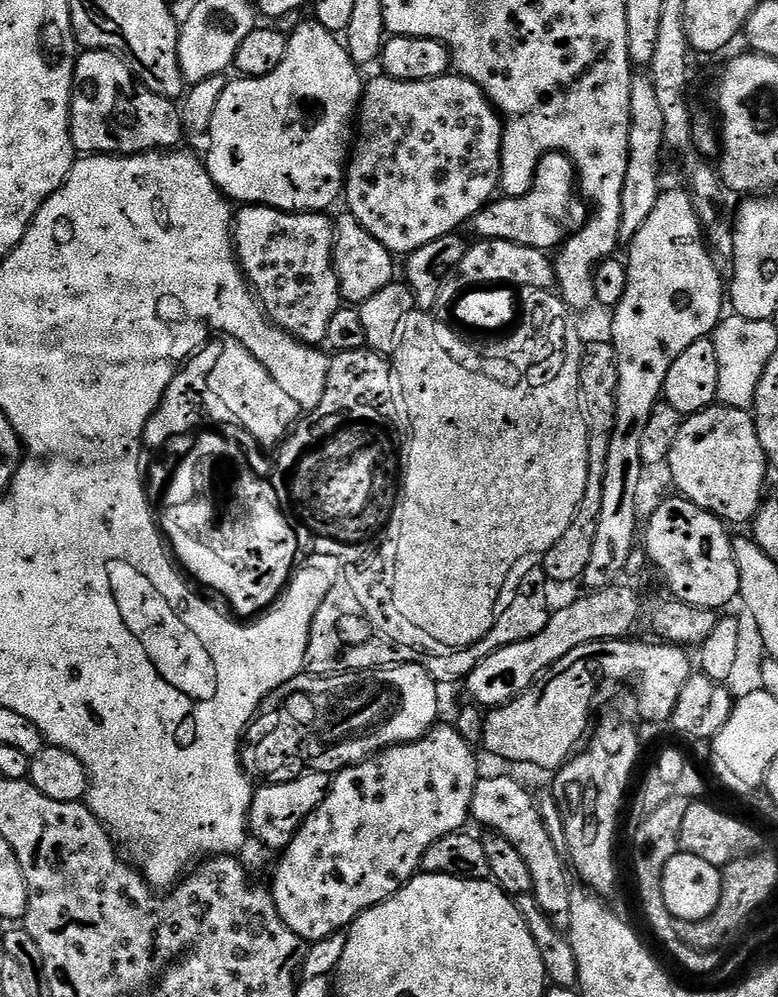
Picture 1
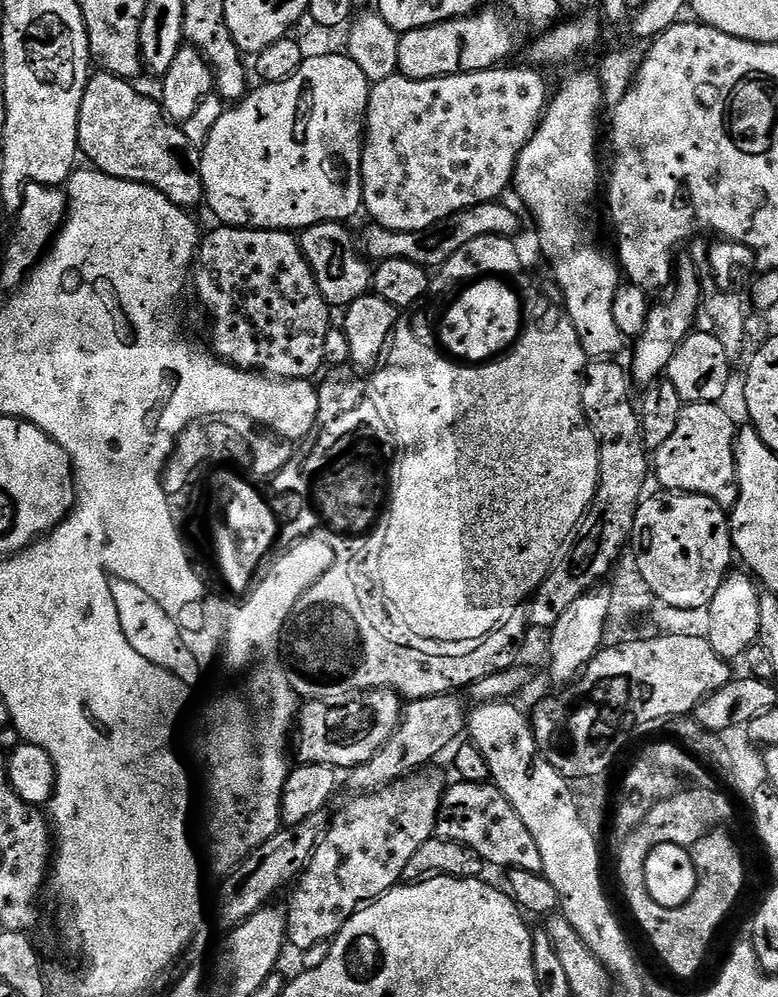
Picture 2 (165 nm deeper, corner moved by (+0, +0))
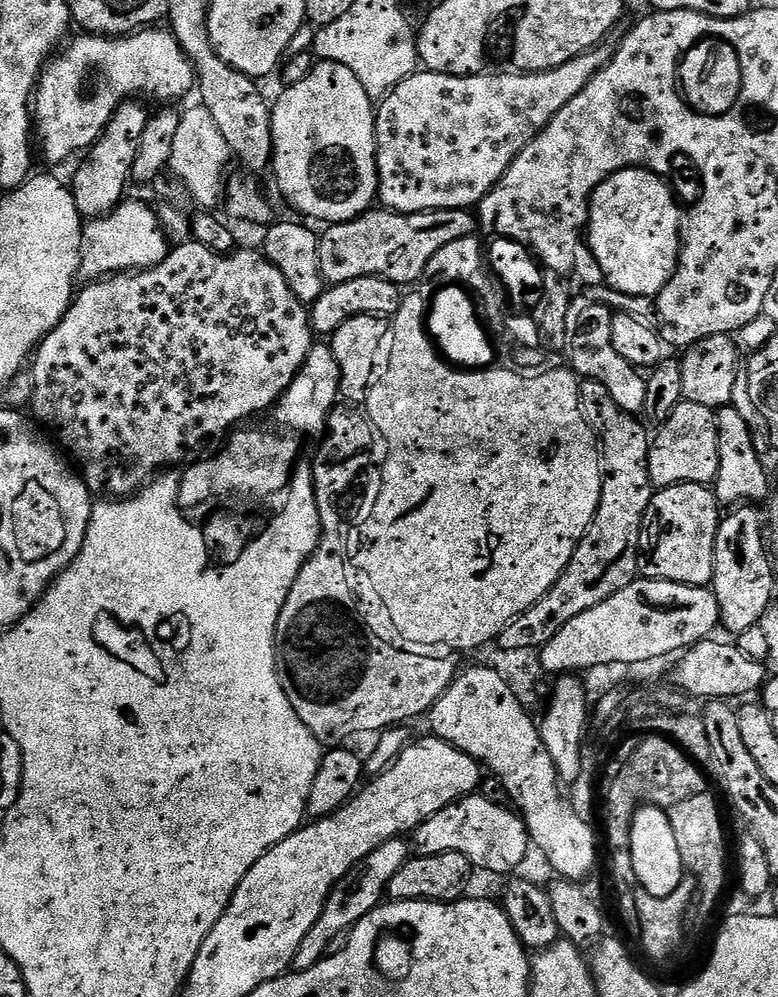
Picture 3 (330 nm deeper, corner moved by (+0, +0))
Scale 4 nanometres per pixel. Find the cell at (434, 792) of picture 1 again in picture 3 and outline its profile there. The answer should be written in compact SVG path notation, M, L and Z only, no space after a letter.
M397 838L378 846L378 850L374 850L362 862L355 864L334 886L318 922L314 922L314 926L310 926L306 938L302 938L302 946L298 946L298 954L294 954L292 959L291 971L305 972L313 968L328 955L327 947L338 934L351 932L358 921L366 918L366 914L370 914L375 908L379 908L385 899L390 878L394 878L394 874L398 874L400 867L409 858L409 841L404 838Z

